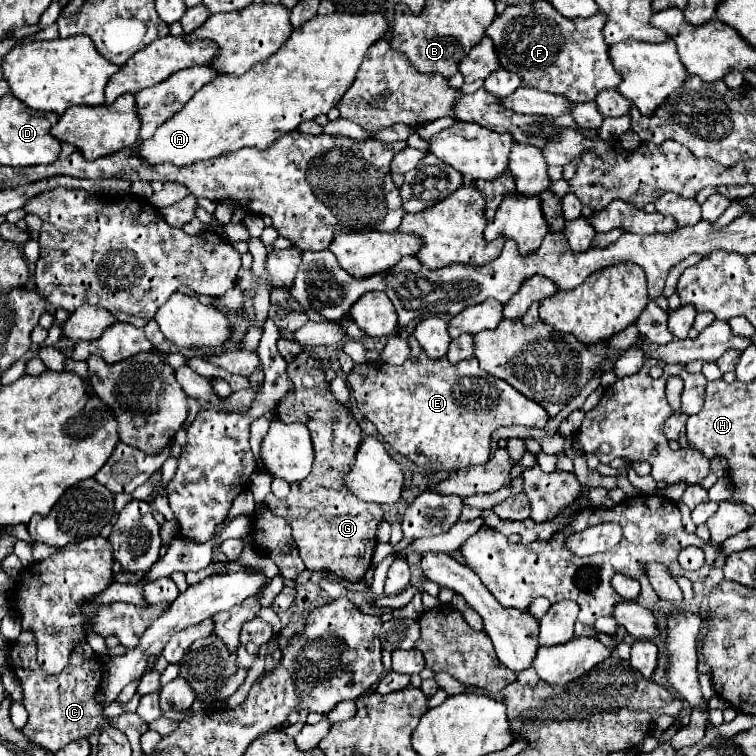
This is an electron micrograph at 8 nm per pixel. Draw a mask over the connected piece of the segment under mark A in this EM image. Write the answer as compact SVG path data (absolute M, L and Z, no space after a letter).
M333 12L327 16L315 16L305 22L301 28L295 28L291 38L283 44L283 48L269 56L265 62L259 62L243 76L219 74L213 82L205 84L181 112L173 114L153 138L143 140L139 144L137 154L151 164L157 162L173 162L175 166L187 166L199 160L209 160L213 156L221 156L225 152L233 152L239 148L257 148L265 150L273 144L281 134L295 130L301 122L313 120L319 114L327 114L331 108L339 104L343 94L351 88L361 60L365 58L367 48L373 42L381 40L387 32L387 18L381 12L375 14L347 14Z

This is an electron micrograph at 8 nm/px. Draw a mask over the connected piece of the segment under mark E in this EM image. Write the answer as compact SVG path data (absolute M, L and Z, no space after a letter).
M409 336L411 348L401 366L387 362L355 364L347 376L353 388L357 408L375 424L379 434L405 458L419 468L461 470L489 460L489 436L499 426L535 426L543 428L549 420L545 408L509 388L503 380L485 376L477 358L451 364L447 356L431 360Z

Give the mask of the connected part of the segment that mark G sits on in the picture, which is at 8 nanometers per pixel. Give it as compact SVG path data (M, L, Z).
M303 350L287 364L293 388L281 402L277 402L275 416L281 422L307 424L315 446L313 470L305 480L293 482L289 496L285 500L277 500L277 506L271 504L271 500L265 504L273 514L289 520L299 554L309 570L327 570L343 580L357 582L371 566L375 532L377 524L383 520L383 510L377 504L359 502L343 484L343 474L347 474L353 466L363 434L351 412L333 396L331 384L325 378L323 362L313 360L311 366L309 356L311 354Z

